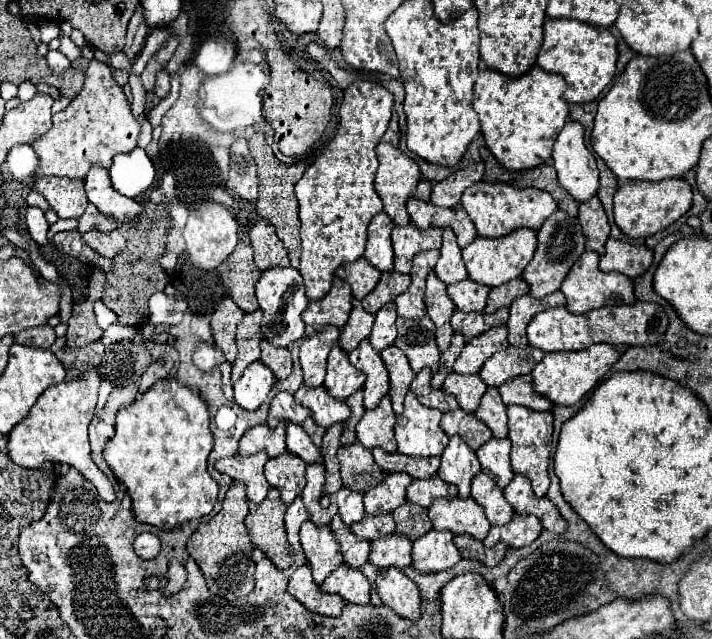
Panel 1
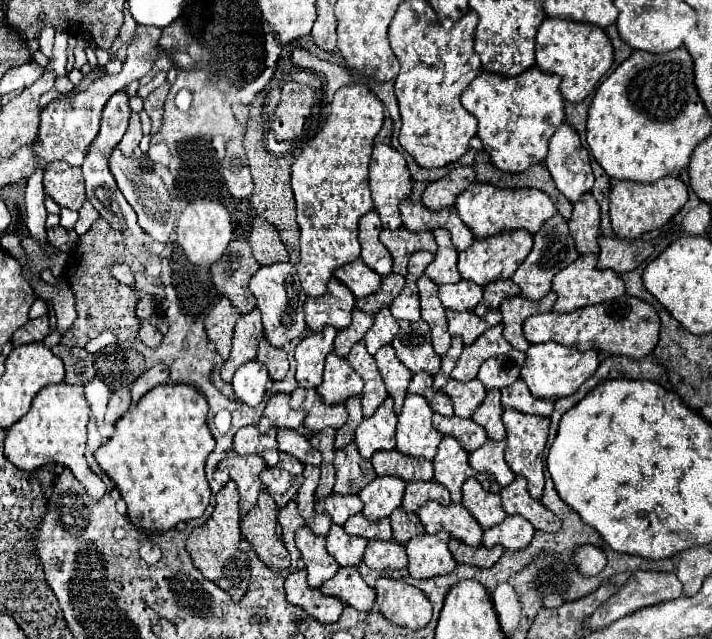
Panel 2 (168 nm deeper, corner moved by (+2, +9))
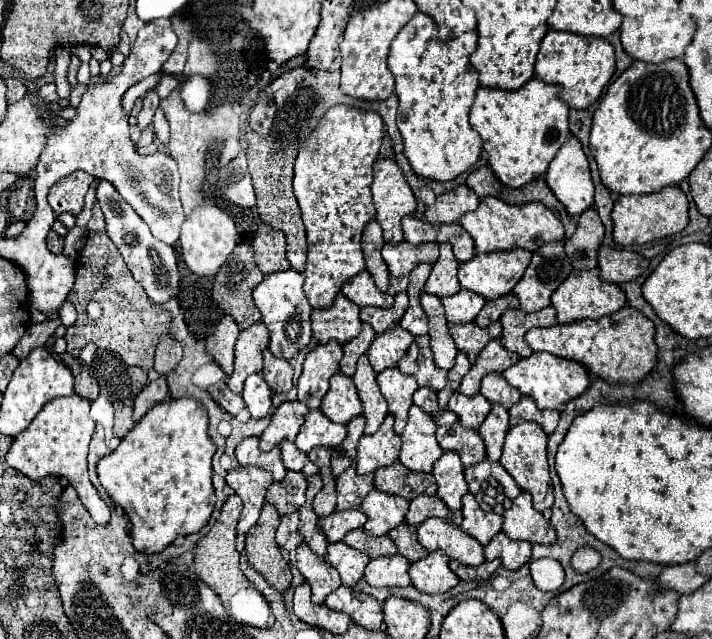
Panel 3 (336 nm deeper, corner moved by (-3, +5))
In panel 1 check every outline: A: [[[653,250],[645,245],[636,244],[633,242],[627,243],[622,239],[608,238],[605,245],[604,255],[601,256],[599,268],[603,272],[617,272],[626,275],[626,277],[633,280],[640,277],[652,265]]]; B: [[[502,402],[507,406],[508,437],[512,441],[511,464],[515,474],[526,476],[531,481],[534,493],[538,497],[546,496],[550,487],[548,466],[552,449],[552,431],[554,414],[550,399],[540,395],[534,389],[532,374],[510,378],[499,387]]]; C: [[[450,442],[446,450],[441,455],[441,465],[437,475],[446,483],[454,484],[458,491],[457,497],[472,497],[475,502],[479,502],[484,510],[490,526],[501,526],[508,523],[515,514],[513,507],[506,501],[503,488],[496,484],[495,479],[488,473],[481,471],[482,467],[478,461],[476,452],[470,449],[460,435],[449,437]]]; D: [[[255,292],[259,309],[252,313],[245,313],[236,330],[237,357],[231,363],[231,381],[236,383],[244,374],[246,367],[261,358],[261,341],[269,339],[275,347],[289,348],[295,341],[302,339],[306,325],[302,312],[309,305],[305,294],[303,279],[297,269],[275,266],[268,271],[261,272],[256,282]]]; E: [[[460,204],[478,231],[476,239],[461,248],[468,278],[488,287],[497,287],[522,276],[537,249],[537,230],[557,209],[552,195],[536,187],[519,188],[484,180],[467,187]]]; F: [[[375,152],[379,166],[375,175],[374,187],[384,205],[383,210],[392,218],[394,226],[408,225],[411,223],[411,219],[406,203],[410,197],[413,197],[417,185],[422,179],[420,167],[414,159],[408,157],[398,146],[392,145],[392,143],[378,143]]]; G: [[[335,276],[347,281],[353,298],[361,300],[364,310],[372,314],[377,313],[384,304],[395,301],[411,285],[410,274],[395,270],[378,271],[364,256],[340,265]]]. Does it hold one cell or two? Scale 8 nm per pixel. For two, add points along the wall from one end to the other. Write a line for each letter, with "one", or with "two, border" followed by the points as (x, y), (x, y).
A: one
B: two, border (506, 405), (515, 403), (528, 406), (533, 410), (550, 410)
C: two, border (480, 469), (471, 479), (471, 496)
D: two, border (259, 307), (262, 312), (260, 329), (263, 337)
E: two, border (536, 230), (527, 226), (519, 226), (500, 236), (478, 236)
F: one
G: two, border (381, 272), (375, 287), (360, 299)

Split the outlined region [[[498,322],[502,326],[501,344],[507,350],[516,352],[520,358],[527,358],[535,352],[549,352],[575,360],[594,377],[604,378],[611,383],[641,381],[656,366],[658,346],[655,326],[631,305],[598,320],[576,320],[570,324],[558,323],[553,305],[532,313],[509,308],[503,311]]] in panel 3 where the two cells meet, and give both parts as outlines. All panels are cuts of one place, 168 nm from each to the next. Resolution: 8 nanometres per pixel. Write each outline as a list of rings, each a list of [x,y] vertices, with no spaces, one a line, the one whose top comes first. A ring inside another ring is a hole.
[[[553,305],[532,313],[527,313],[521,309],[509,308],[503,311],[498,322],[502,326],[501,344],[507,350],[516,352],[520,358],[527,358],[534,353],[524,339],[528,330],[539,326],[555,326],[558,323]]]
[[[631,305],[598,320],[584,319],[570,324],[534,327],[528,330],[524,339],[534,353],[549,352],[567,360],[575,360],[583,364],[594,377],[604,378],[611,383],[641,381],[657,362],[655,326]]]

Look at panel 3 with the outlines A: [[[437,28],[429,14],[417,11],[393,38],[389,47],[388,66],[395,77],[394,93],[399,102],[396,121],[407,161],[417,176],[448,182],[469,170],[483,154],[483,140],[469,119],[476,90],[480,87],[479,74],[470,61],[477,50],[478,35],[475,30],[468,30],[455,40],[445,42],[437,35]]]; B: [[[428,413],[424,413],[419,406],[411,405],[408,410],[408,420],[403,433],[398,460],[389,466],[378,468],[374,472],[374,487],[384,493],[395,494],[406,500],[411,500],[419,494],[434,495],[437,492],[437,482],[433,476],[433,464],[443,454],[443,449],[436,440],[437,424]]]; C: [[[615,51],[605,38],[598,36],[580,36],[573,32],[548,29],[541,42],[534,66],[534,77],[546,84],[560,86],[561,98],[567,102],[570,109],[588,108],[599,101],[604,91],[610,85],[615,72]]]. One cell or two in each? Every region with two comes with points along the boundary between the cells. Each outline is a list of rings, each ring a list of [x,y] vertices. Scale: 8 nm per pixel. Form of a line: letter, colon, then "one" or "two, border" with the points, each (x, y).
A: one
B: two, border (397, 460), (413, 471), (431, 473)
C: one

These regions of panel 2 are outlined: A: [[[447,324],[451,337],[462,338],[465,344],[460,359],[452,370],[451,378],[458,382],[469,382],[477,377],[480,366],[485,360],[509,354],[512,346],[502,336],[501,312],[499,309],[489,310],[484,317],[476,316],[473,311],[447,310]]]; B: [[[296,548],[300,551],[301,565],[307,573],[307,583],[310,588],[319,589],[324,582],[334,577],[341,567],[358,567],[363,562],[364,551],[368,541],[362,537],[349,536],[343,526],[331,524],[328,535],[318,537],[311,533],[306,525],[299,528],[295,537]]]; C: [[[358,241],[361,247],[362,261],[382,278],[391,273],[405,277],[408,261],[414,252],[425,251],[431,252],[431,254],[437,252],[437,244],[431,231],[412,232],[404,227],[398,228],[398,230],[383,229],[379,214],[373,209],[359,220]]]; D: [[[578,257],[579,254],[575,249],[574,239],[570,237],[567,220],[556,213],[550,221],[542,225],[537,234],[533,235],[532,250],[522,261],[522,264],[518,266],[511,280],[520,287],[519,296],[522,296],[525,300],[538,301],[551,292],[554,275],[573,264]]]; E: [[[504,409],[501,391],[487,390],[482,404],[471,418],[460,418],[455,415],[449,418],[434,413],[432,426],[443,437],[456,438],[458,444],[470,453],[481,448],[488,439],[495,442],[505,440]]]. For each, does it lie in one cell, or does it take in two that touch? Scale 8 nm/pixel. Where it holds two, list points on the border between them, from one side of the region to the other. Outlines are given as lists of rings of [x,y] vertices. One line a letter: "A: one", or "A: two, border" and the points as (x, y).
A: two, border (500, 325), (497, 324), (486, 329), (469, 345), (465, 346)
B: two, border (325, 537), (325, 549), (340, 567)
C: two, border (382, 228), (378, 234), (378, 239), (391, 257), (391, 270), (393, 272)
D: one
E: two, border (470, 419), (473, 419), (489, 438)

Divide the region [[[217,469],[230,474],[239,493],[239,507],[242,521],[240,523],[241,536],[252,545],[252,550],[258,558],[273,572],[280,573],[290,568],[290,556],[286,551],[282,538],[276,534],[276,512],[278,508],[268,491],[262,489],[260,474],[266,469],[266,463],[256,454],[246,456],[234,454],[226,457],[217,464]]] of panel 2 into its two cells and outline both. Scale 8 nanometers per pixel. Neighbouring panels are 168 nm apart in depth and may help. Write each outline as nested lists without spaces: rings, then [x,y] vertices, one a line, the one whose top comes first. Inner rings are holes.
[[[234,454],[221,460],[217,469],[227,470],[230,479],[235,482],[239,493],[240,514],[242,518],[245,517],[257,504],[262,490],[259,476],[266,469],[266,463],[256,454]]]
[[[262,489],[257,504],[240,523],[241,536],[252,545],[258,558],[273,572],[290,568],[290,556],[282,538],[276,534],[278,508],[268,491]]]

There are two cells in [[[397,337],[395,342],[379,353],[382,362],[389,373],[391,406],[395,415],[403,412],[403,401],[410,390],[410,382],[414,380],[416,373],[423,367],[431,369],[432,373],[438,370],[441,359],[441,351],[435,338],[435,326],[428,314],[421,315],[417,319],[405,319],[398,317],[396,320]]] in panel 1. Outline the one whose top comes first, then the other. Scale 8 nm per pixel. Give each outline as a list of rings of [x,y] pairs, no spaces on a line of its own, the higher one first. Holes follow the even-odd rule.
[[[428,314],[417,319],[398,317],[396,320],[397,337],[393,345],[400,348],[413,368],[418,373],[423,367],[438,370],[441,351],[435,338],[435,326]]]
[[[393,344],[385,347],[379,355],[389,373],[391,406],[397,416],[403,412],[403,401],[410,390],[410,382],[414,380],[416,373],[413,371],[408,357]]]

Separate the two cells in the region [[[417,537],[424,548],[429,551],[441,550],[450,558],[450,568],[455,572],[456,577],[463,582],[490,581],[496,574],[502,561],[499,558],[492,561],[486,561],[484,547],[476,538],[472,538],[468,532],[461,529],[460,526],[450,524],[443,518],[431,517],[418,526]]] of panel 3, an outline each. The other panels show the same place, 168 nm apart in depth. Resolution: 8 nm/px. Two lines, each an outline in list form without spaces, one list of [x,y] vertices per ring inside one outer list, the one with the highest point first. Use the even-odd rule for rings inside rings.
[[[431,517],[422,522],[418,526],[417,537],[427,550],[441,550],[460,564],[479,566],[486,561],[484,547],[479,541],[443,518]]]
[[[499,558],[492,561],[484,561],[479,566],[467,566],[458,563],[455,559],[450,559],[450,568],[455,572],[456,577],[463,582],[490,581],[502,565]]]

